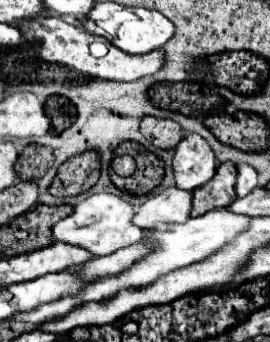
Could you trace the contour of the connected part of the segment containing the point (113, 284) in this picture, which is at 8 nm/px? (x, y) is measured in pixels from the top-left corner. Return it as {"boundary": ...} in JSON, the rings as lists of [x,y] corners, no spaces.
{"boundary":[[[222,207],[222,209],[212,209],[200,217],[190,217],[186,223],[156,225],[150,231],[154,233],[154,237],[158,237],[158,245],[162,245],[162,249],[158,249],[158,253],[152,253],[152,257],[146,257],[146,261],[140,261],[138,265],[134,265],[134,269],[128,269],[126,273],[122,273],[122,277],[106,277],[106,281],[98,281],[98,285],[90,285],[90,289],[86,289],[86,293],[82,293],[82,297],[68,297],[66,301],[56,301],[54,305],[42,305],[40,309],[34,309],[34,313],[20,313],[16,319],[20,319],[20,321],[24,319],[24,321],[30,321],[36,325],[46,323],[50,319],[68,315],[78,305],[84,305],[90,301],[104,301],[108,297],[114,297],[122,289],[150,285],[164,273],[170,273],[170,271],[188,267],[192,263],[200,263],[206,257],[212,257],[214,253],[218,253],[218,249],[222,249],[232,239],[236,239],[240,233],[244,233],[250,223],[252,223],[252,217],[234,213],[232,209]]]}

